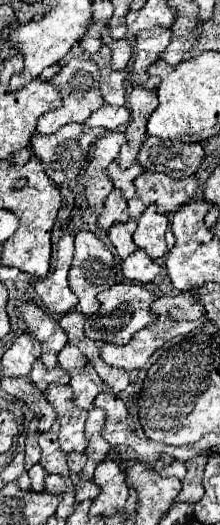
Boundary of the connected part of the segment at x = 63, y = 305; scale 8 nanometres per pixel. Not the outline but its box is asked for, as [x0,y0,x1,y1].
[35,233,77,315]

